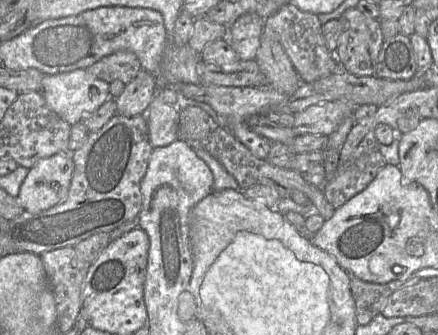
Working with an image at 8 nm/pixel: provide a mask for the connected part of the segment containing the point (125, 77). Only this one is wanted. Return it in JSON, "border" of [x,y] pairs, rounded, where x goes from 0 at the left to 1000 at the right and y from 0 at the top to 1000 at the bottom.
{"border":[[[274,149],[231,173],[199,212],[244,248],[274,239],[285,254],[299,245],[324,206],[313,164],[292,149]]]}

